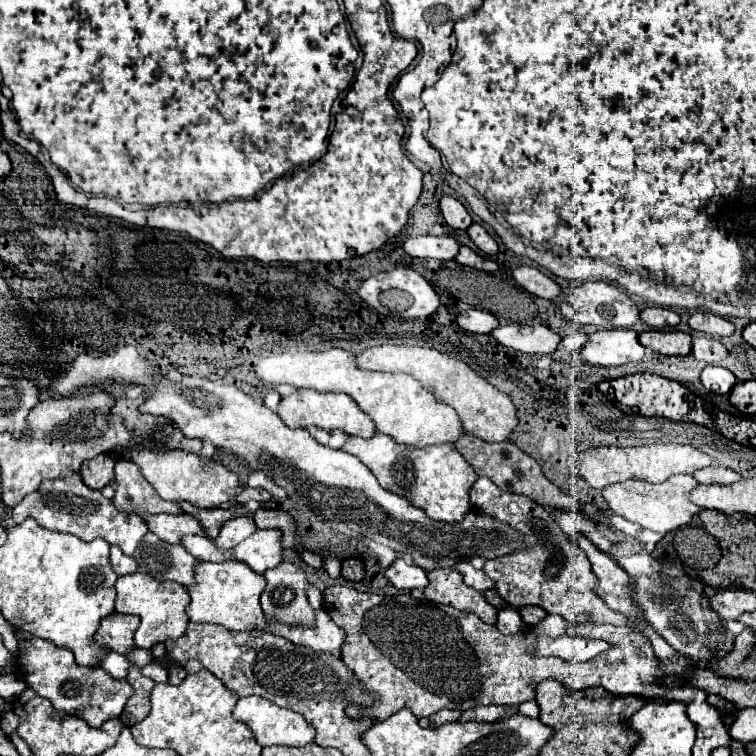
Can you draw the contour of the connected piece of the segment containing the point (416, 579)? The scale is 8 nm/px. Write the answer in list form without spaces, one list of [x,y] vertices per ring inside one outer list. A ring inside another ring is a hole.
[[[397,559],[387,571],[385,577],[397,587],[397,589],[423,589],[427,585],[427,573],[417,567],[417,565],[409,565],[405,559]]]

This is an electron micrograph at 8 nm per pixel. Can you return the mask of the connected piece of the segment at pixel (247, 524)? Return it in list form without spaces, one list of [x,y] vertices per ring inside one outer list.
[[[239,515],[239,517],[233,517],[221,525],[219,537],[215,541],[219,547],[231,549],[237,543],[241,543],[243,539],[247,539],[251,533],[255,533],[255,529],[257,527],[255,527],[251,515]]]

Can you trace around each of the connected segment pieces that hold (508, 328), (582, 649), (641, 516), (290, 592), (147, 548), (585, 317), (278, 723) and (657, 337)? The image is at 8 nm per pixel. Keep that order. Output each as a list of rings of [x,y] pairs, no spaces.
[[[499,325],[491,331],[491,337],[495,337],[503,347],[515,349],[521,353],[553,353],[559,345],[559,335],[555,335],[545,325]]]
[[[547,615],[541,623],[537,623],[533,627],[539,633],[537,655],[555,655],[571,661],[589,661],[591,657],[607,651],[609,645],[605,641],[567,635],[567,625],[571,623],[567,623],[567,619],[559,615]]]
[[[675,475],[659,485],[651,485],[651,483],[637,481],[637,479],[627,479],[623,483],[605,487],[603,497],[615,515],[621,515],[629,523],[635,523],[637,527],[641,527],[639,531],[648,529],[665,535],[677,527],[689,525],[693,515],[699,511],[699,507],[687,499],[687,491],[691,491],[695,485],[697,481],[693,479],[693,475]]]
[[[279,563],[265,571],[265,579],[267,587],[261,595],[261,609],[269,619],[283,625],[315,627],[315,611],[305,597],[307,577],[299,567]]]
[[[147,533],[135,551],[135,561],[139,571],[149,573],[157,581],[175,581],[183,587],[195,585],[195,557],[187,553],[181,545],[173,545]]]
[[[589,281],[577,285],[571,295],[561,303],[561,311],[567,319],[577,325],[595,325],[601,329],[617,329],[617,327],[633,327],[639,323],[639,309],[629,295],[625,295],[619,287],[605,281]]]
[[[251,695],[251,697],[243,697],[237,701],[235,709],[233,709],[233,717],[241,723],[245,723],[257,743],[261,747],[267,747],[267,745],[285,745],[285,747],[305,747],[313,741],[315,737],[315,731],[311,729],[311,725],[307,725],[307,721],[303,719],[303,715],[291,711],[291,709],[285,709],[285,707],[279,707],[263,697],[257,697],[257,695]]]
[[[645,331],[639,333],[639,343],[663,355],[687,355],[691,351],[691,335],[683,331]]]

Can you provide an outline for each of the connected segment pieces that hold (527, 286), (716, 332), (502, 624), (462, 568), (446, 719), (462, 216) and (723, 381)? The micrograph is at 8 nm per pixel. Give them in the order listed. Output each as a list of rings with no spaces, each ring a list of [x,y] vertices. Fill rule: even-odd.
[[[523,265],[523,267],[513,269],[513,279],[517,281],[517,285],[521,285],[525,291],[529,291],[535,297],[555,299],[561,293],[561,287],[535,267]]]
[[[697,311],[689,317],[689,327],[699,331],[699,333],[705,333],[705,335],[711,335],[711,337],[725,337],[725,335],[733,335],[735,331],[735,325],[719,315],[713,315],[709,311]]]
[[[513,607],[513,609],[499,609],[499,615],[497,615],[497,623],[495,623],[495,627],[501,631],[501,633],[515,633],[515,631],[519,631],[519,629],[523,629],[525,627],[525,623],[521,621],[521,617],[519,617],[519,611]]]
[[[459,561],[459,563],[453,565],[453,569],[459,571],[459,573],[463,575],[465,585],[469,585],[471,589],[477,589],[477,591],[489,591],[489,589],[495,587],[495,581],[489,579],[483,571],[477,571],[475,567],[471,567],[471,563]]]
[[[441,709],[441,711],[433,713],[431,717],[423,717],[423,719],[419,719],[419,725],[437,729],[437,727],[441,727],[441,725],[445,725],[445,723],[451,723],[451,721],[457,721],[457,719],[459,719],[459,711],[451,711],[451,709]]]
[[[441,197],[441,213],[443,213],[447,225],[453,229],[465,231],[471,225],[471,215],[461,205],[461,201],[457,201],[455,197]]]
[[[705,367],[701,371],[701,383],[707,391],[713,393],[729,393],[731,387],[737,383],[735,375],[723,367]]]

